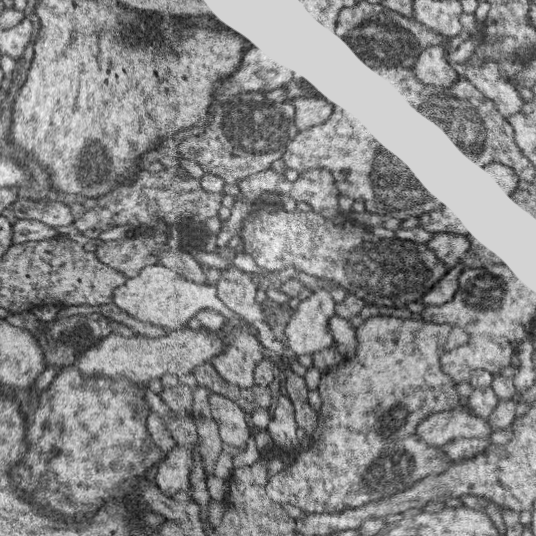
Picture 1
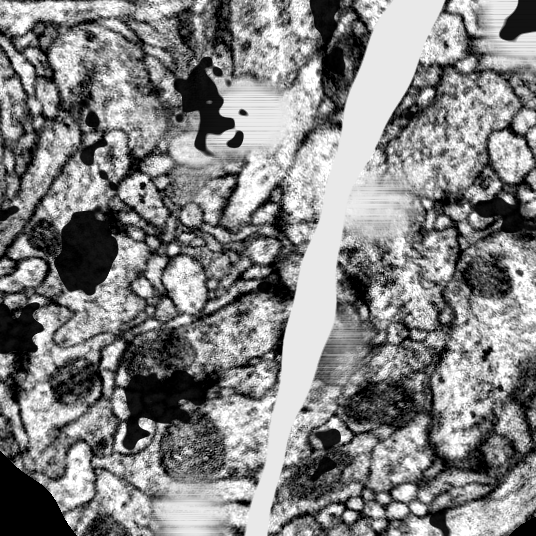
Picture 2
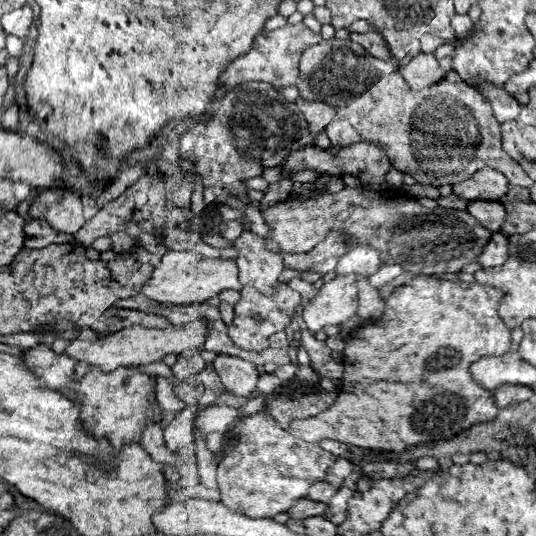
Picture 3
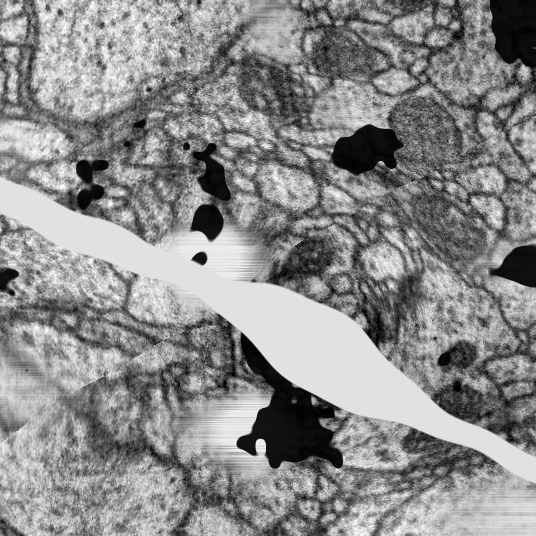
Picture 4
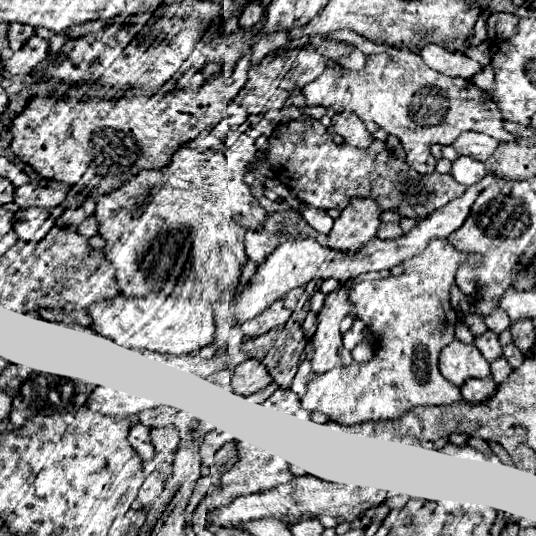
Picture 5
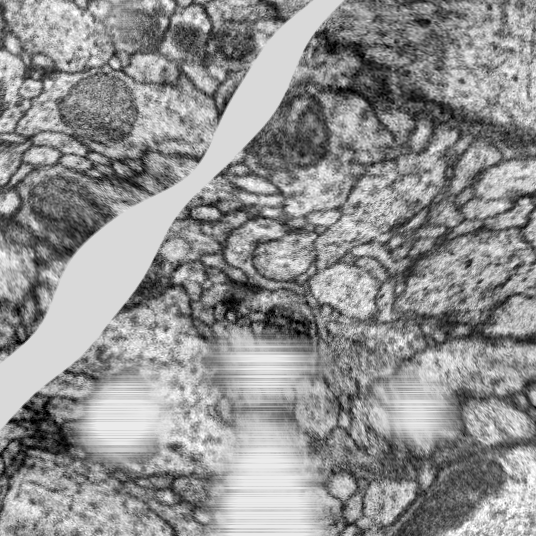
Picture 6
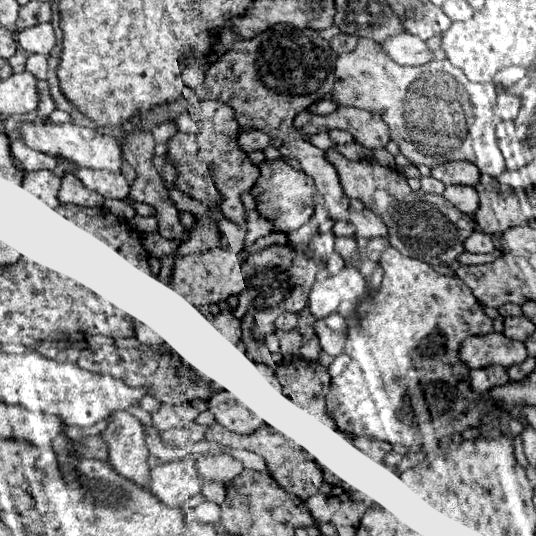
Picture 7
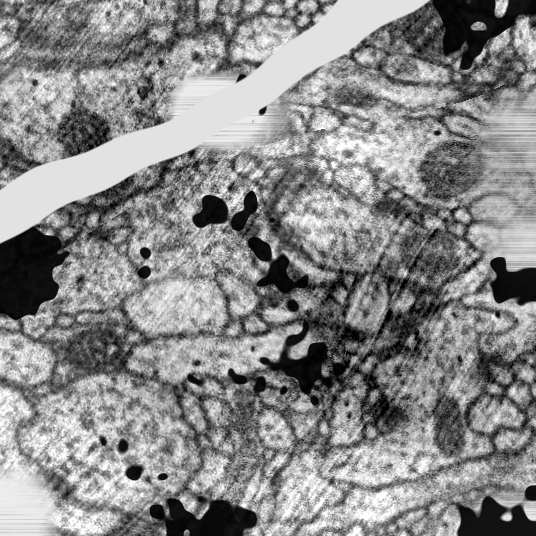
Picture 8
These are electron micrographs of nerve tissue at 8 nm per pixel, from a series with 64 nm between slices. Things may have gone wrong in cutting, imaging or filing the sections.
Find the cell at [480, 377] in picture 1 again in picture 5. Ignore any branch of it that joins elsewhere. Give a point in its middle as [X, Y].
[497, 321]

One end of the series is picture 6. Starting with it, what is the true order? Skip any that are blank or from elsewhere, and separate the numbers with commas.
6, 7, 4, 3, 1, 2, 8, 5

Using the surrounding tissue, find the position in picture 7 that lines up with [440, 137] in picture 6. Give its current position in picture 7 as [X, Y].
[175, 113]

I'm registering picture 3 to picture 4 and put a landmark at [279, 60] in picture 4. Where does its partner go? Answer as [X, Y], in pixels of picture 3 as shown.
[276, 83]

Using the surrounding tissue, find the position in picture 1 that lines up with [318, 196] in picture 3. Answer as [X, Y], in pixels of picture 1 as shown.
[278, 214]

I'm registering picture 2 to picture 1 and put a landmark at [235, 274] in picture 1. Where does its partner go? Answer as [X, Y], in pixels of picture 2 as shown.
[271, 265]

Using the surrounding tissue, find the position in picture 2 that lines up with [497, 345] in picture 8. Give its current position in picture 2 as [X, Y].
[58, 316]

